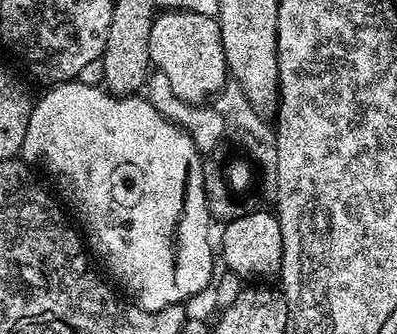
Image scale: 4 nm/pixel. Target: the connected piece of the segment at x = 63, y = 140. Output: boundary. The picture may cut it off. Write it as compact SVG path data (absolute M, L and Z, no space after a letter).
M77 80L73 82L60 82L51 85L47 90L50 91L39 102L37 99L33 103L30 119L28 120L28 132L24 134L24 144L20 154L27 163L33 164L35 167L43 166L54 177L55 184L62 189L63 195L61 194L61 197L64 199L64 202L64 197L66 197L67 203L65 202L65 205L69 207L72 214L72 209L74 209L75 215L73 214L73 217L76 219L76 222L76 217L78 217L79 223L77 222L77 225L84 235L84 241L89 253L99 263L102 261L106 265L107 271L105 270L105 273L123 291L126 289L127 292L125 291L125 293L137 305L143 306L146 310L163 310L169 306L185 304L192 296L196 296L196 292L200 292L205 286L211 285L215 272L214 262L209 258L212 219L210 209L206 203L206 189L204 188L204 176L202 175L204 158L196 146L192 144L192 140L188 135L175 122L168 121L163 114L156 112L156 108L152 108L152 104L144 96L119 96L107 92L102 86L89 86Z

